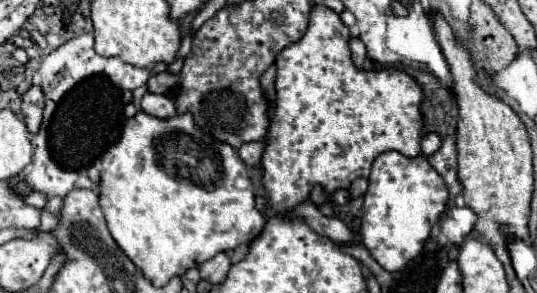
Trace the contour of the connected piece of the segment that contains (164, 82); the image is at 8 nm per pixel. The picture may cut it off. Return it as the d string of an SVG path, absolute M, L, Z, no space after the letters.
M164 71L164 73L156 73L148 79L148 91L152 93L168 93L168 89L178 85L178 75Z

